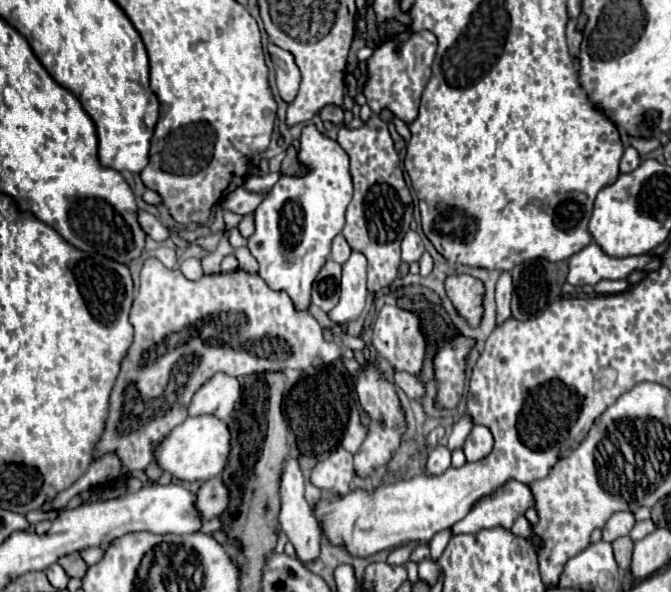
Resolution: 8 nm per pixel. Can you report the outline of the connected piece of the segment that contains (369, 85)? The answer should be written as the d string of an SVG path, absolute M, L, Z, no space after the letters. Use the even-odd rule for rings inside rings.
M427 30L418 32L408 42L404 42L400 46L400 50L396 50L396 52L394 52L394 42L396 40L384 42L380 48L374 50L374 56L368 60L370 78L364 86L364 96L366 96L372 112L378 114L382 108L388 108L394 116L398 116L406 124L410 124L418 116L420 96L430 78L430 66L432 66L434 54L436 54L436 36Z

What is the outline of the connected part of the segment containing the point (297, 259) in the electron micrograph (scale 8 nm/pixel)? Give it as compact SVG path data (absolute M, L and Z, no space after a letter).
M308 124L302 132L300 138L300 152L298 152L298 160L310 168L310 172L306 176L282 176L272 190L268 192L268 196L262 200L262 204L256 208L254 212L254 222L256 222L256 232L248 238L248 248L252 252L252 256L258 260L260 270L258 274L262 276L262 280L272 288L272 290L282 290L286 292L292 302L294 308L298 312L308 312L310 308L310 292L312 292L312 284L318 276L318 272L322 270L322 266L328 260L330 254L330 244L334 240L336 234L342 232L344 228L344 214L346 208L352 200L352 180L350 180L350 162L346 152L340 148L338 142L322 136L314 124Z

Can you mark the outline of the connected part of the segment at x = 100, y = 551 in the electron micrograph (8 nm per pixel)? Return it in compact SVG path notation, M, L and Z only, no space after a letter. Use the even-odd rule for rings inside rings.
M96 546L96 548L88 548L86 552L80 552L80 554L82 554L82 558L86 560L86 564L88 564L88 566L92 566L92 564L98 564L98 562L102 560L104 552L106 552L106 548Z

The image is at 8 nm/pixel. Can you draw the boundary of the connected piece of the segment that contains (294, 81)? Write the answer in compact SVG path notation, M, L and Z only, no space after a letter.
M268 44L268 52L274 62L278 92L282 96L282 100L286 104L290 104L296 98L298 84L300 84L300 72L298 72L298 66L294 64L294 56L290 56L290 52L278 48L276 44Z

